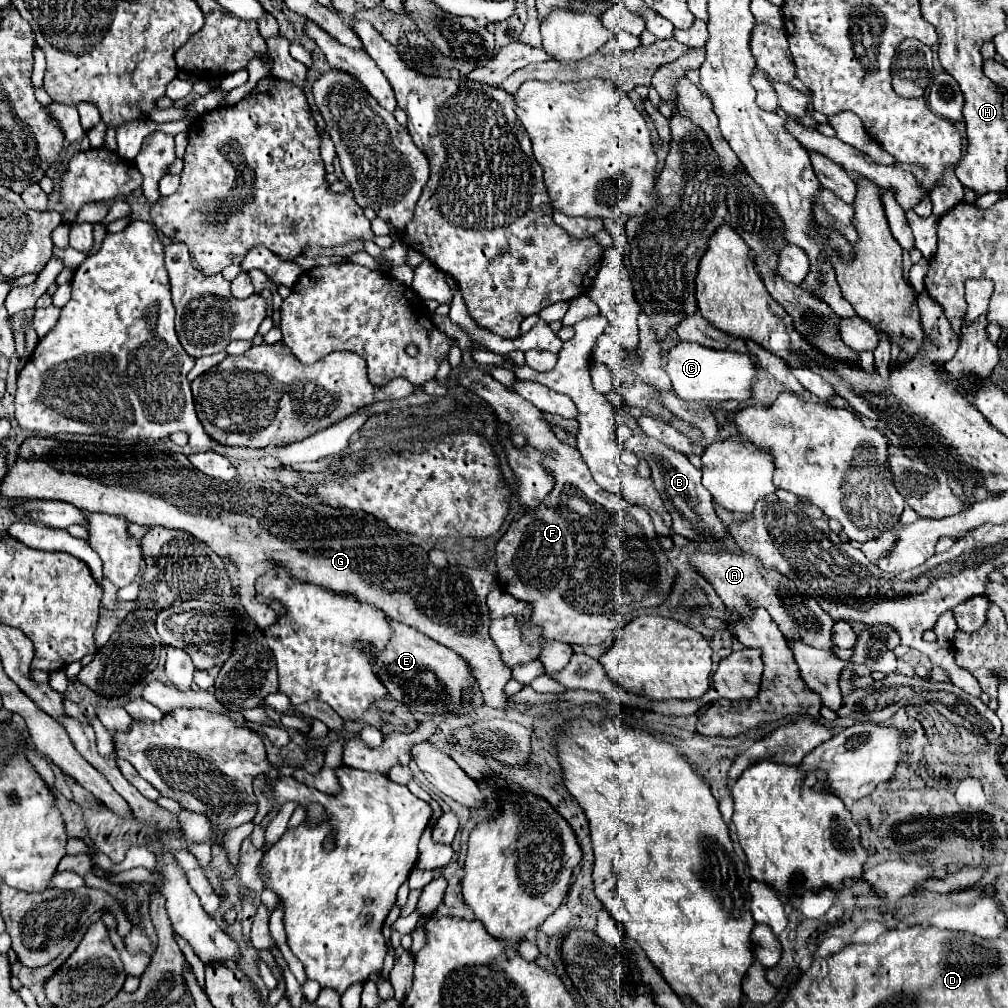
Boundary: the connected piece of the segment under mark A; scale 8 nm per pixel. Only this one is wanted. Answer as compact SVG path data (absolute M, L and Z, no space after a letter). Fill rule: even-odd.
M728 551L696 553L690 557L690 565L714 587L714 591L728 609L738 609L738 613L748 615L754 607L764 607L770 613L770 617L776 621L776 625L780 627L786 639L802 639L812 647L822 647L832 651L834 647L830 635L830 629L834 625L832 617L822 607L818 607L816 599L812 599L806 591L800 591L796 583L786 575L774 571L772 567L764 567L762 563L758 563L758 559L754 559L748 553L742 555L734 555ZM746 595L754 599L754 605L750 607L744 605Z

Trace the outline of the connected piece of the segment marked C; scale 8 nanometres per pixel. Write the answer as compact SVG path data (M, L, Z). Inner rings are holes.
M678 343L668 353L666 373L672 379L674 393L686 401L706 401L722 403L728 399L748 401L752 397L752 381L756 377L756 363L748 353L738 351L718 351L702 347L698 343Z

